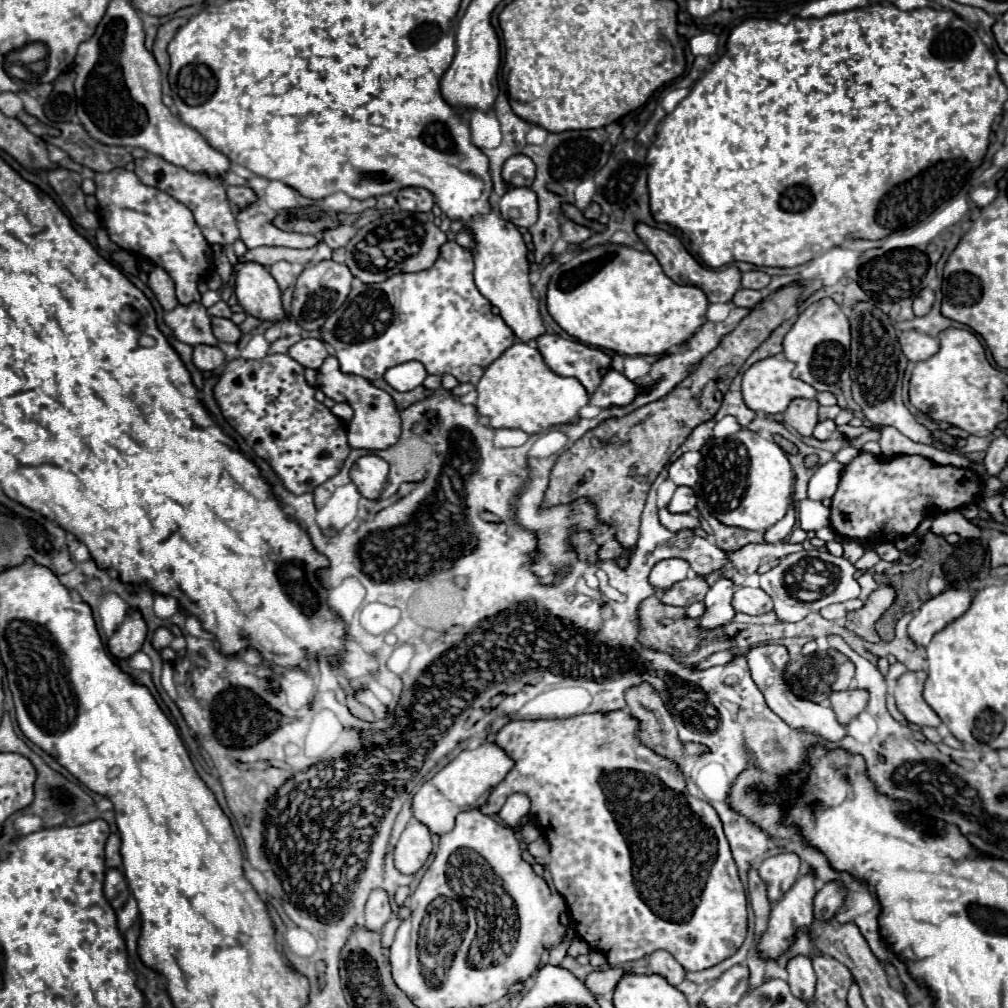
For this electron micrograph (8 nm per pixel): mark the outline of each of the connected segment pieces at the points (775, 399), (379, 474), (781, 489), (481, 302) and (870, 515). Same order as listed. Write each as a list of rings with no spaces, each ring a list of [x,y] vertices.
[[[767,357],[763,361],[757,361],[755,365],[751,365],[745,375],[743,375],[743,399],[745,405],[757,413],[765,413],[765,415],[775,415],[775,413],[783,413],[789,405],[791,399],[795,397],[803,397],[803,399],[815,399],[815,389],[799,379],[791,377],[795,365],[791,365],[791,361],[787,361],[785,357]]]
[[[377,455],[361,457],[351,469],[351,481],[359,489],[365,499],[379,499],[383,493],[383,485],[387,483],[389,465]]]
[[[739,429],[725,439],[707,441],[701,455],[703,459],[697,465],[699,481],[695,493],[705,501],[707,511],[723,525],[765,531],[785,517],[795,475],[787,455],[779,445],[773,445],[771,439],[749,429]]]
[[[447,241],[445,245],[439,247],[439,257],[435,261],[433,267],[425,269],[425,271],[417,271],[417,273],[397,273],[389,279],[385,279],[383,283],[375,283],[375,285],[365,285],[365,283],[355,283],[347,301],[325,321],[325,325],[321,327],[321,339],[331,347],[331,353],[339,359],[339,365],[341,365],[341,371],[343,373],[353,373],[353,375],[361,375],[369,381],[375,381],[375,379],[381,379],[385,375],[387,369],[395,367],[395,365],[401,365],[401,363],[407,363],[407,361],[419,361],[425,365],[427,373],[431,375],[445,375],[445,373],[451,373],[457,377],[459,383],[469,383],[469,369],[473,365],[479,365],[479,367],[489,367],[497,357],[503,355],[505,349],[509,349],[513,345],[513,331],[505,325],[505,321],[499,317],[499,315],[493,315],[491,311],[491,303],[479,293],[475,281],[473,281],[473,253],[471,249],[465,249],[461,245],[457,245],[455,241]]]
[[[859,451],[859,455],[845,465],[837,491],[831,497],[831,529],[843,539],[855,539],[861,545],[871,541],[895,541],[901,535],[913,535],[919,523],[935,511],[947,513],[957,511],[967,505],[979,503],[983,497],[983,481],[973,469],[937,465],[923,455],[895,455],[893,459],[881,459],[877,455]]]

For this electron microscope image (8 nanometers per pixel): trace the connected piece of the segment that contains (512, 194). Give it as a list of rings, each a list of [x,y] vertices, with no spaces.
[[[509,189],[497,203],[501,217],[515,227],[531,227],[537,221],[537,197],[531,189]]]

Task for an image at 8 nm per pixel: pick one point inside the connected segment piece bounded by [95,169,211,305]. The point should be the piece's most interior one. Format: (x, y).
(149, 223)

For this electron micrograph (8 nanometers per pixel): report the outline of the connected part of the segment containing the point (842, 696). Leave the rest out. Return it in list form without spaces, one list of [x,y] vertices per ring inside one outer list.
[[[853,689],[853,691],[835,691],[831,693],[831,707],[837,715],[837,721],[841,725],[849,723],[855,715],[859,715],[867,701],[869,701],[869,691],[867,689]]]

